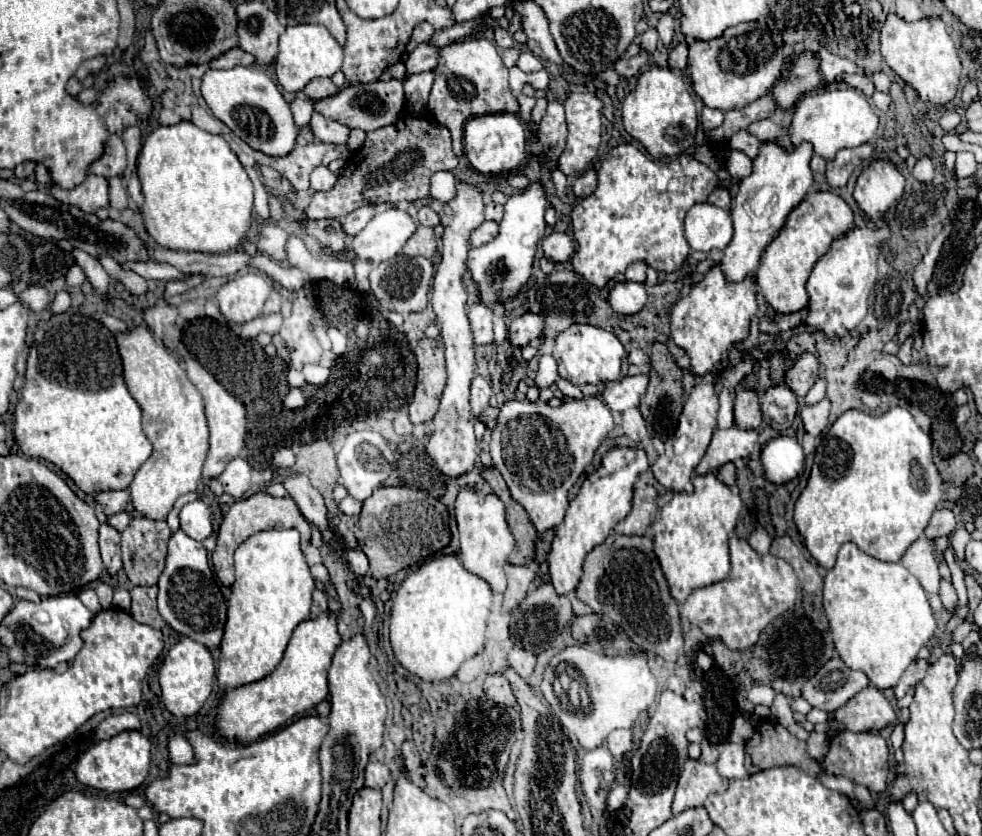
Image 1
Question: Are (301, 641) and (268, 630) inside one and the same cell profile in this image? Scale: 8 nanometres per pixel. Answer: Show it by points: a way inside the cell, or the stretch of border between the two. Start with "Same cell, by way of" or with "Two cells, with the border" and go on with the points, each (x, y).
Two cells, with the border (272, 673), (282, 661), (296, 626), (311, 617)

